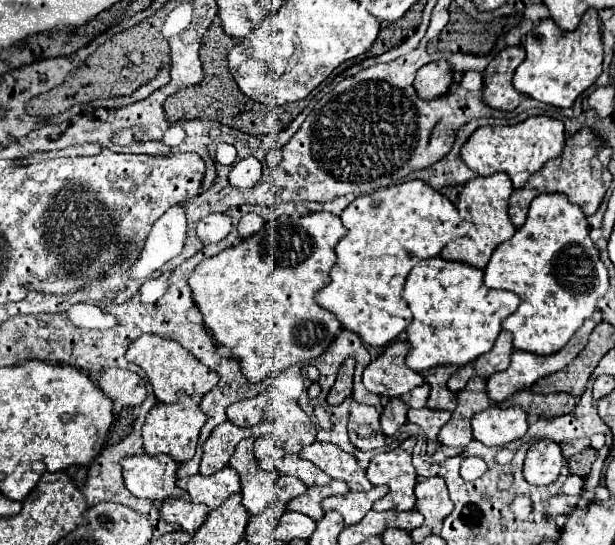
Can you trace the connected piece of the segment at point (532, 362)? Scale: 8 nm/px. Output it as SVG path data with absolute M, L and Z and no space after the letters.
M588 319L588 321L582 325L582 331L578 331L578 335L574 335L574 339L570 339L570 343L568 343L566 347L562 347L562 351L558 351L558 355L546 355L546 357L542 357L542 355L534 355L534 353L526 353L526 351L518 351L518 349L516 349L516 351L512 353L510 367L508 367L506 371L500 371L500 373L494 373L494 375L488 377L488 381L486 381L486 393L488 393L488 397L490 397L494 403L500 403L500 401L504 401L506 397L510 397L512 393L516 393L516 391L520 391L520 389L524 389L524 387L534 385L538 379L542 379L542 377L546 377L546 375L550 375L550 373L556 373L556 371L560 371L560 369L564 369L564 367L586 347L588 335L592 333L594 325L596 325L594 319Z

